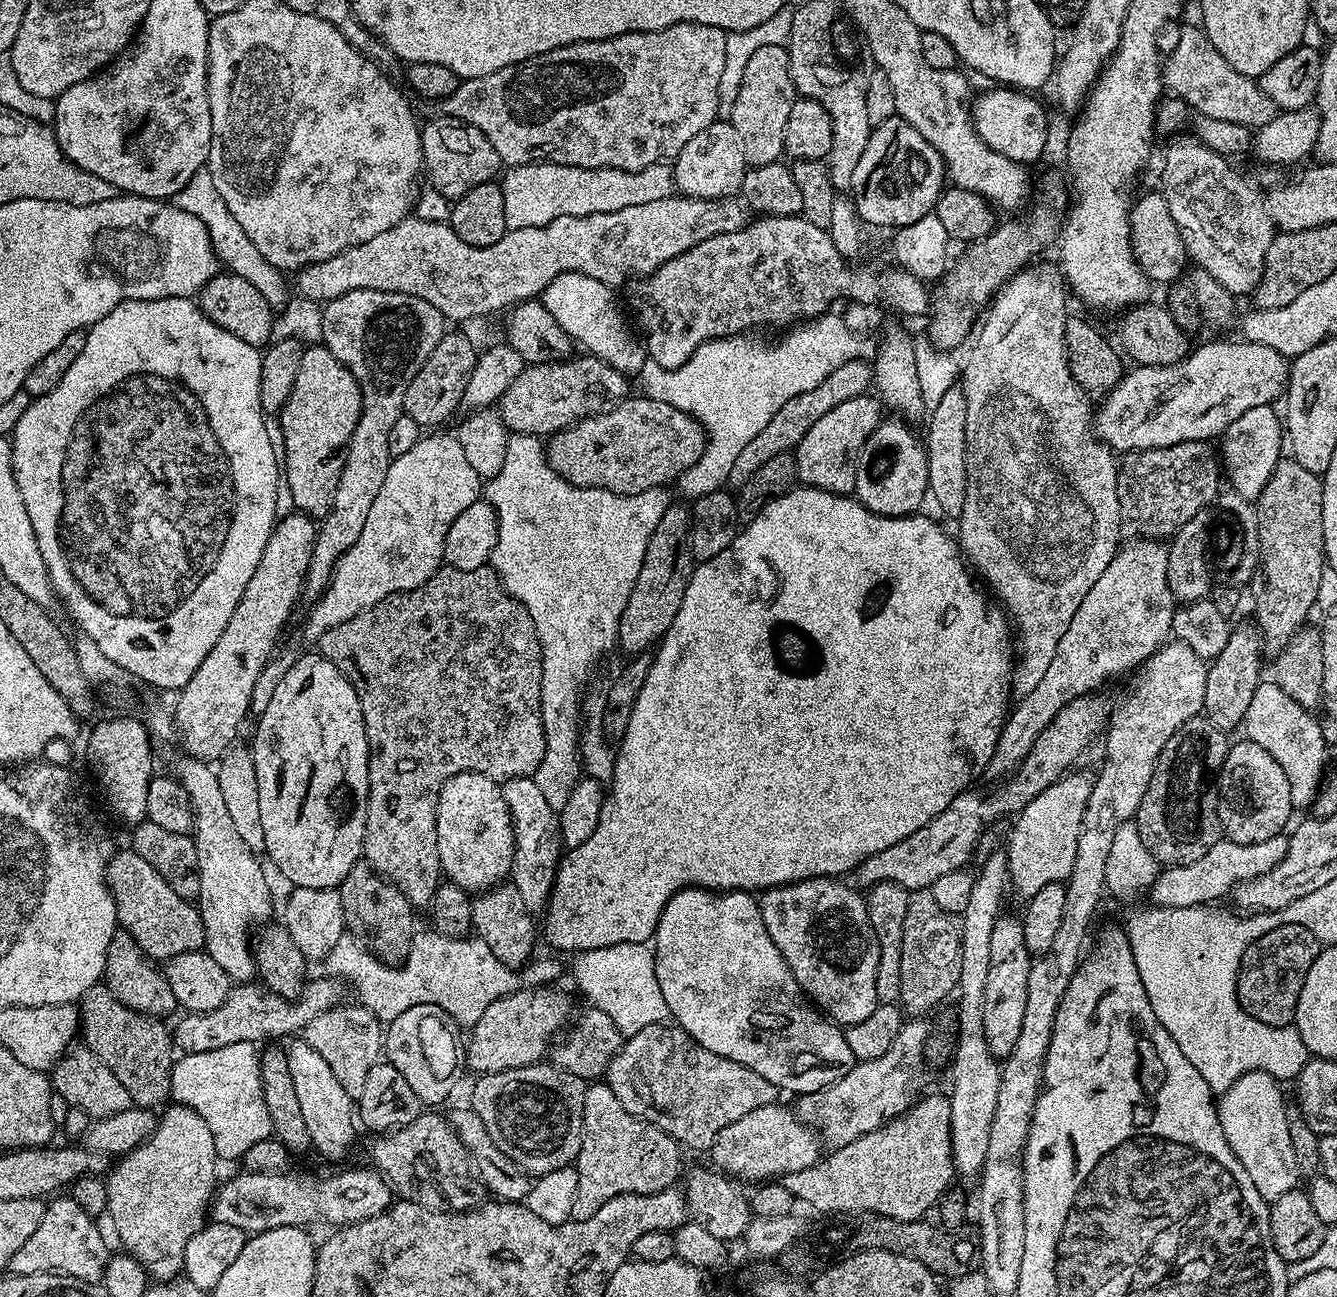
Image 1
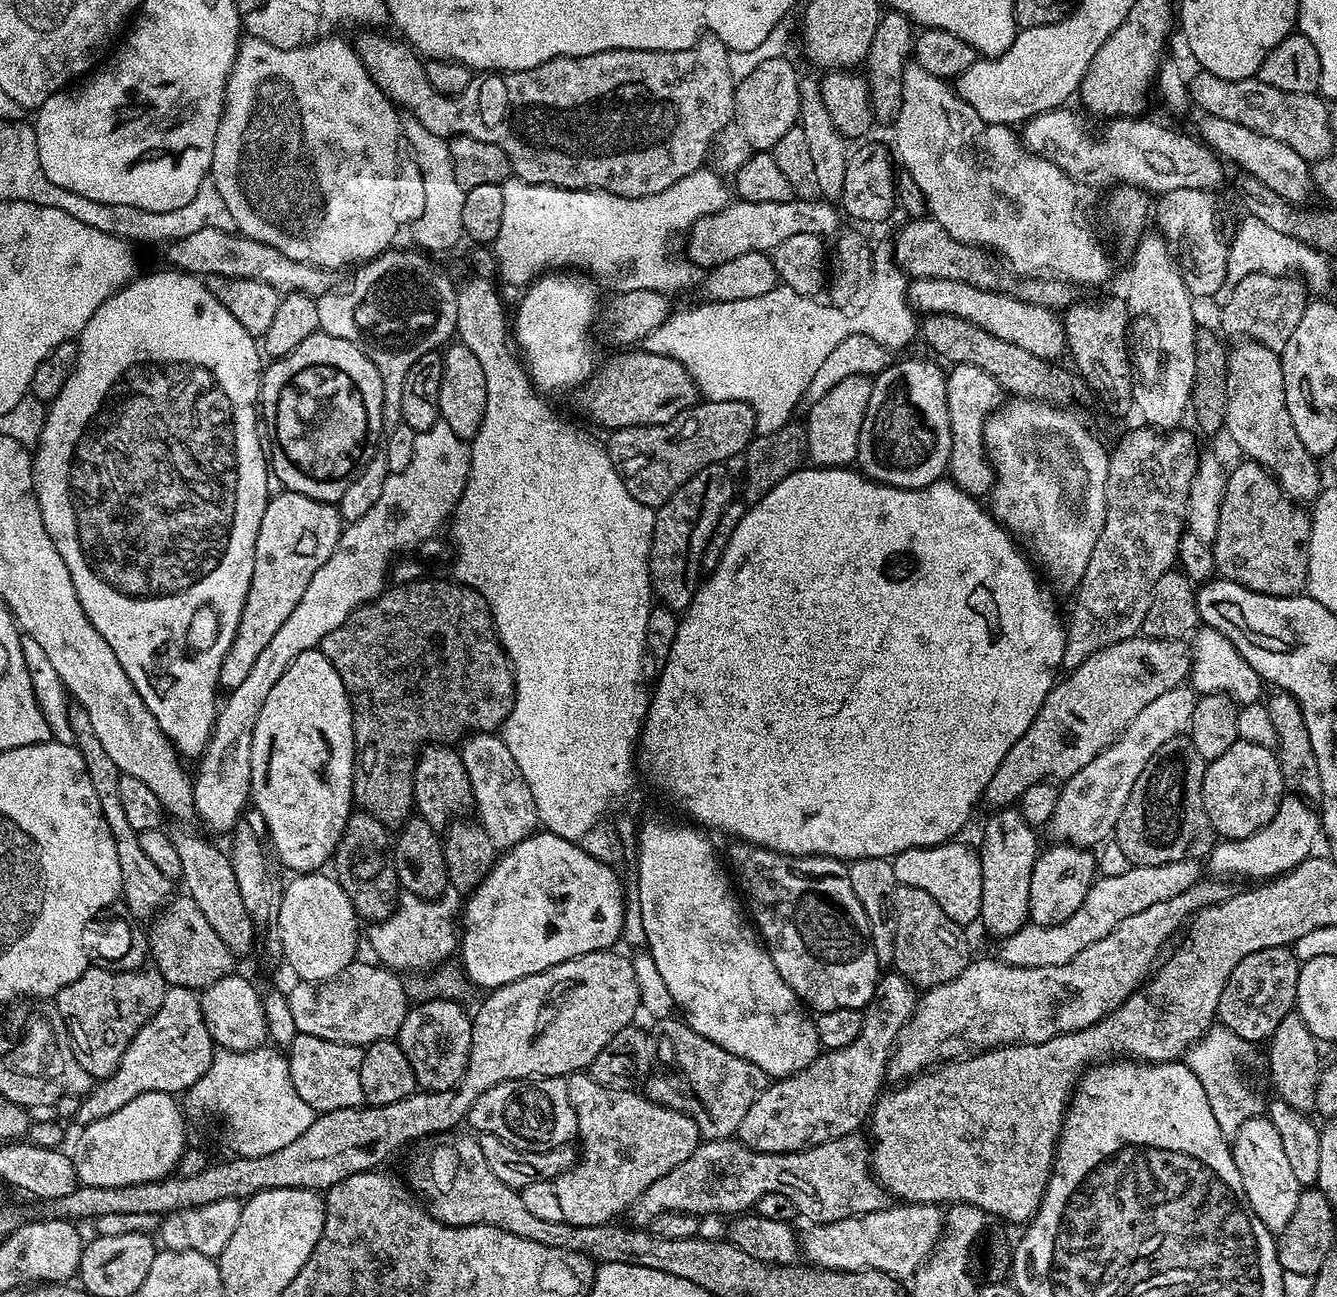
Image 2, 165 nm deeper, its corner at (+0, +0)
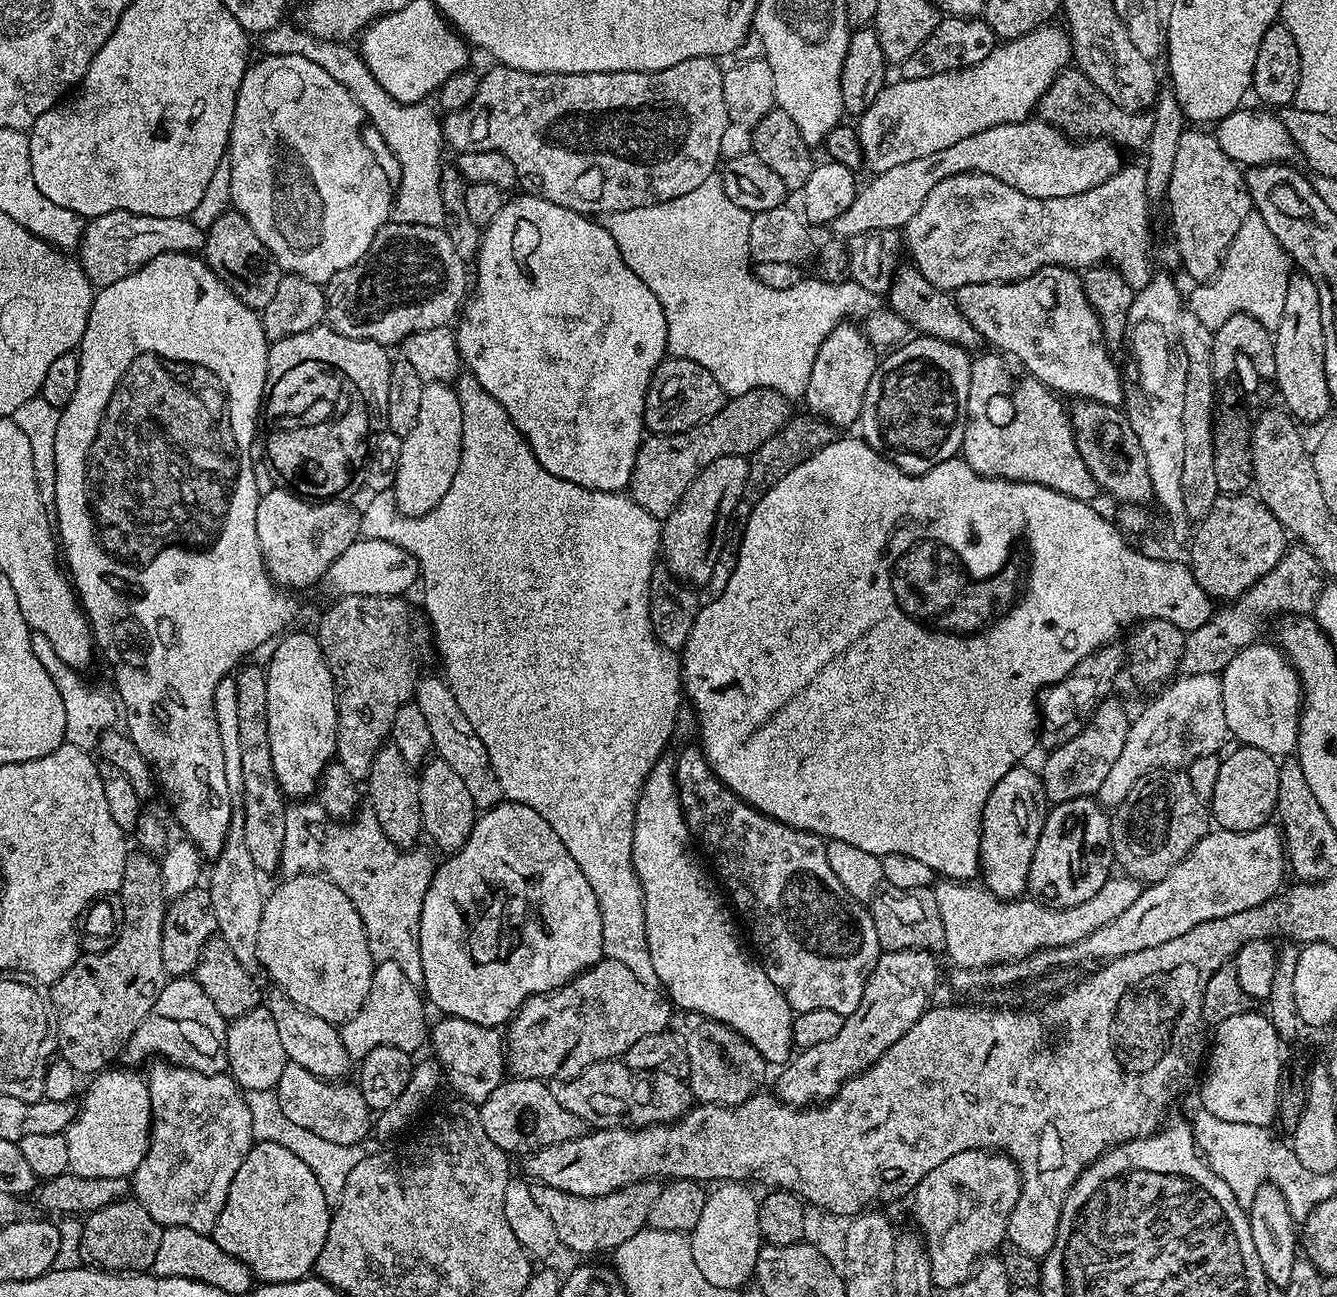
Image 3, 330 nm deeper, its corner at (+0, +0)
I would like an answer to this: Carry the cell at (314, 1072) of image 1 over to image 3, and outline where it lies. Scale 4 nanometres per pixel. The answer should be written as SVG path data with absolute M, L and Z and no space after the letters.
M229 674L218 682L218 687L214 689L214 718L218 718L218 734L222 738L222 766L226 766L226 786L230 794L232 803L232 817L230 826L226 834L226 842L222 846L222 854L214 858L216 864L212 868L212 881L206 884L210 898L214 902L214 918L216 919L216 930L219 939L234 950L234 958L246 966L246 970L255 973L260 968L258 958L258 926L262 922L262 910L266 899L265 889L260 889L262 874L254 866L254 861L250 859L250 850L246 847L246 818L244 817L244 803L242 802L242 738L238 738L238 686L235 675Z

